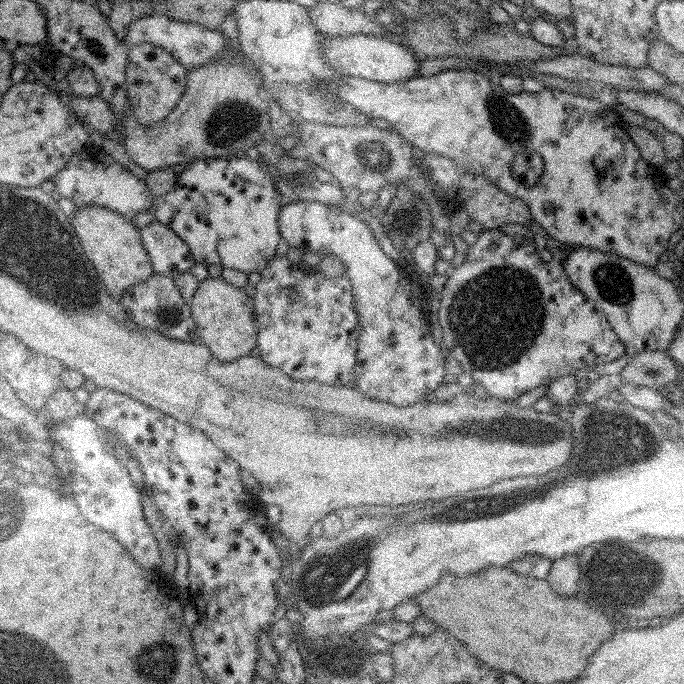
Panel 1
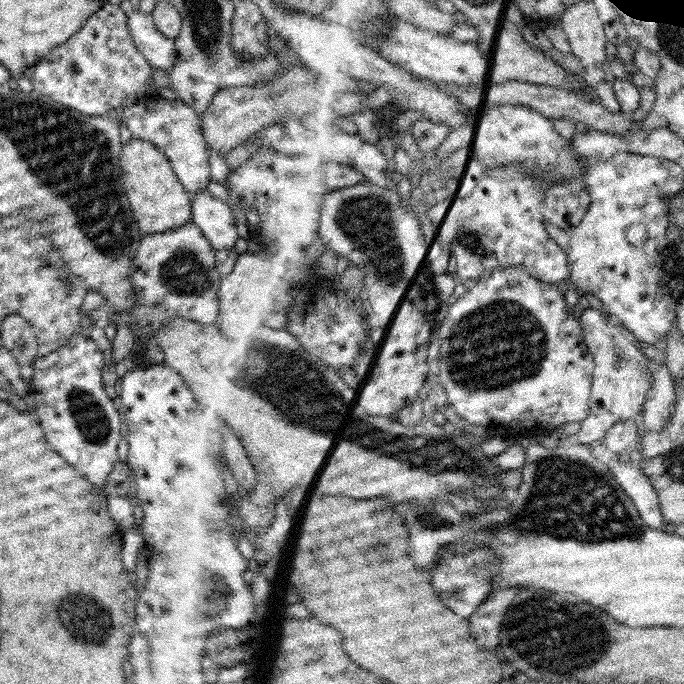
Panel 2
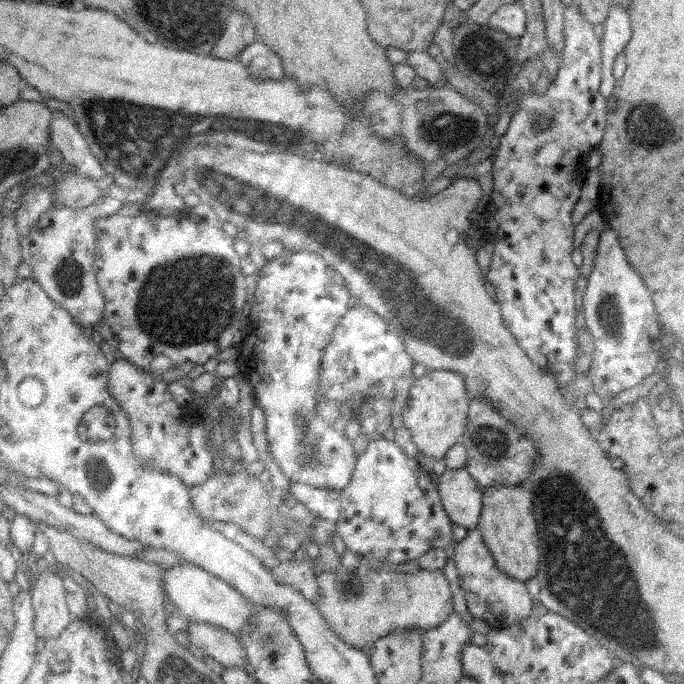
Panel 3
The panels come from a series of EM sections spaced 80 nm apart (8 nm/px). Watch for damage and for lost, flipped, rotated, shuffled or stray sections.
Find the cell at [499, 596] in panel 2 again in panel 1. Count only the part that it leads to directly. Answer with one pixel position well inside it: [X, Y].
[565, 576]

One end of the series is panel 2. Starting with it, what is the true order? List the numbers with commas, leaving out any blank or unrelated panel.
2, 3, 1

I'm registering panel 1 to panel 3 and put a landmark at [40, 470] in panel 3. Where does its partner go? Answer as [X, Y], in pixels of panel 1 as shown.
[561, 98]

